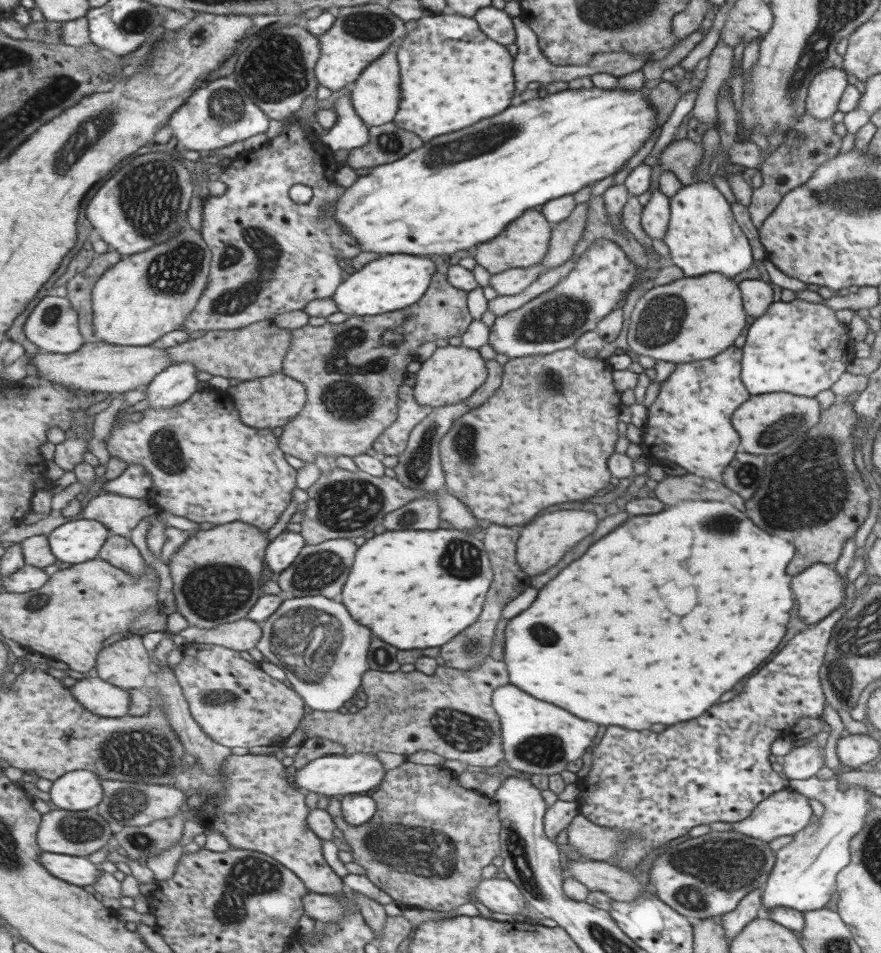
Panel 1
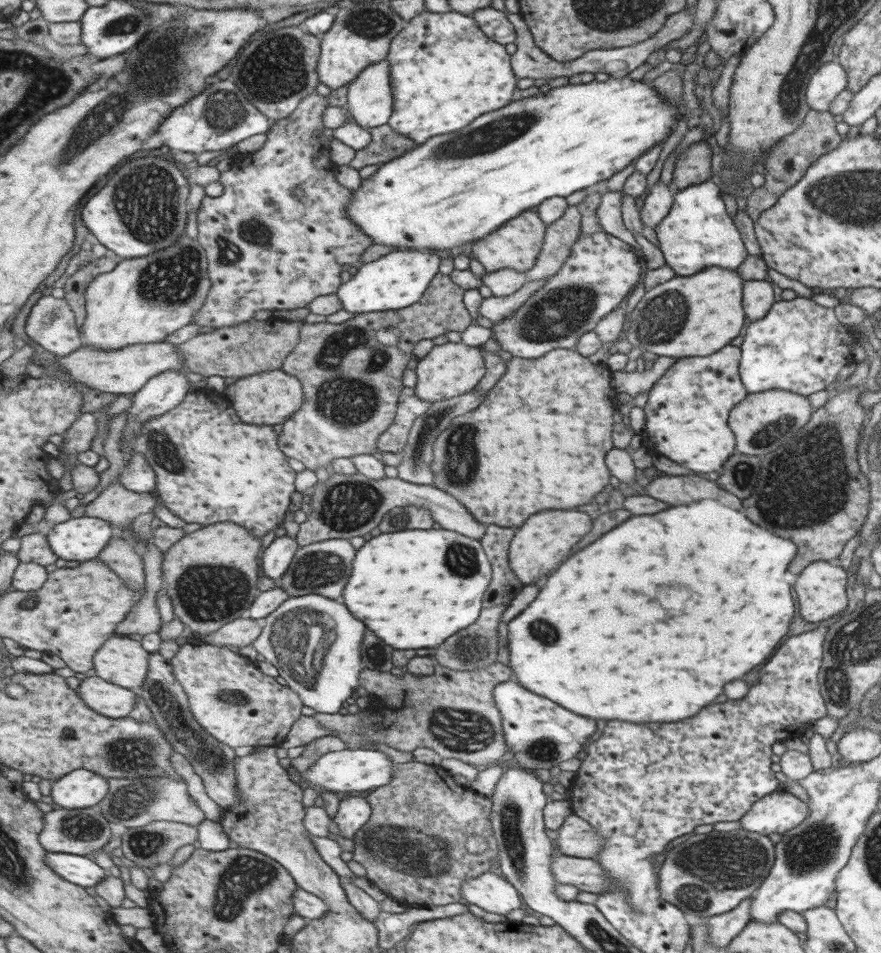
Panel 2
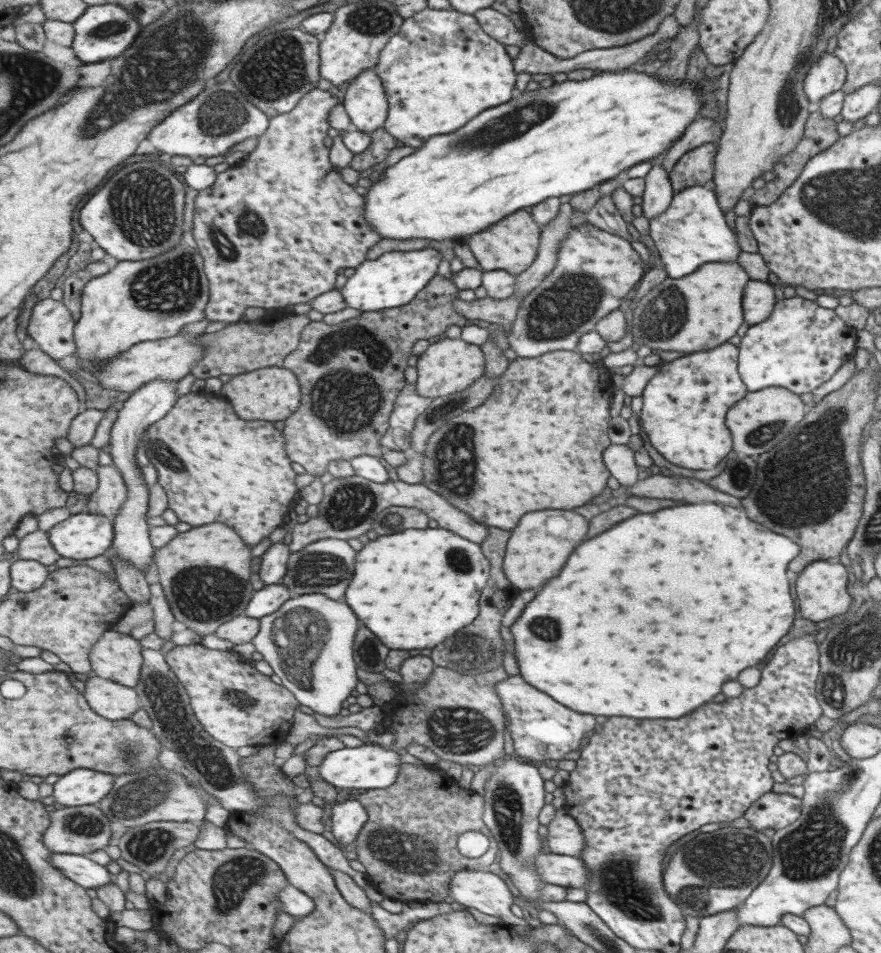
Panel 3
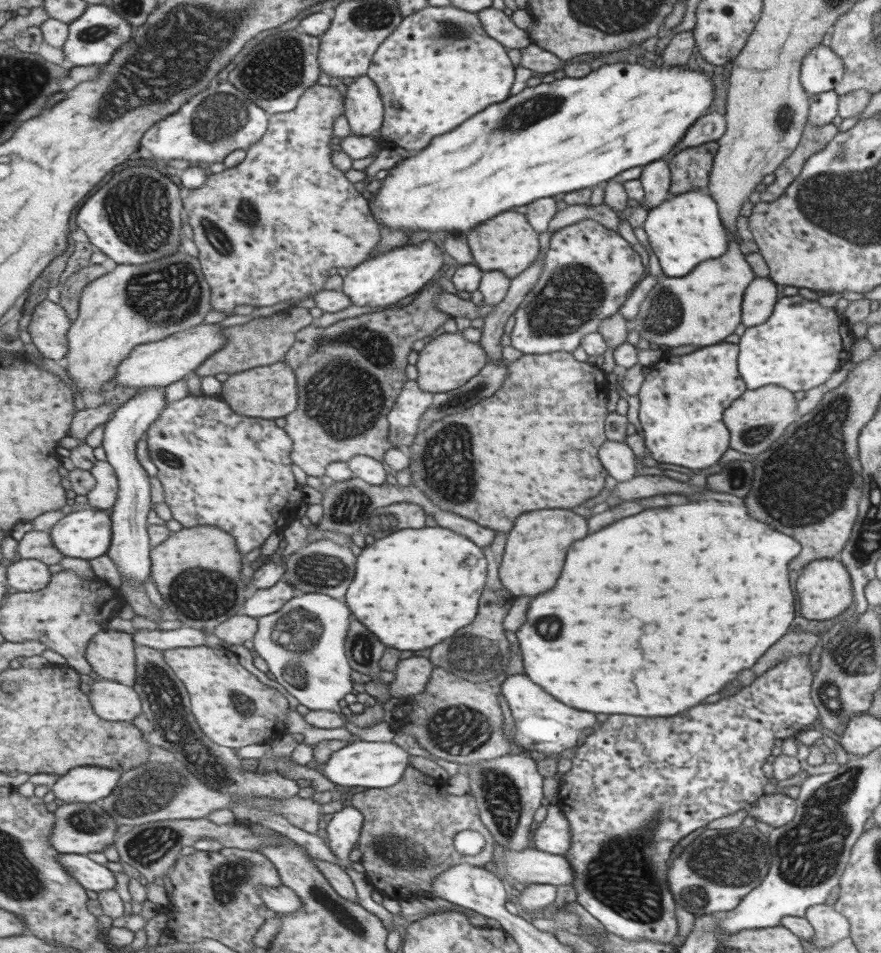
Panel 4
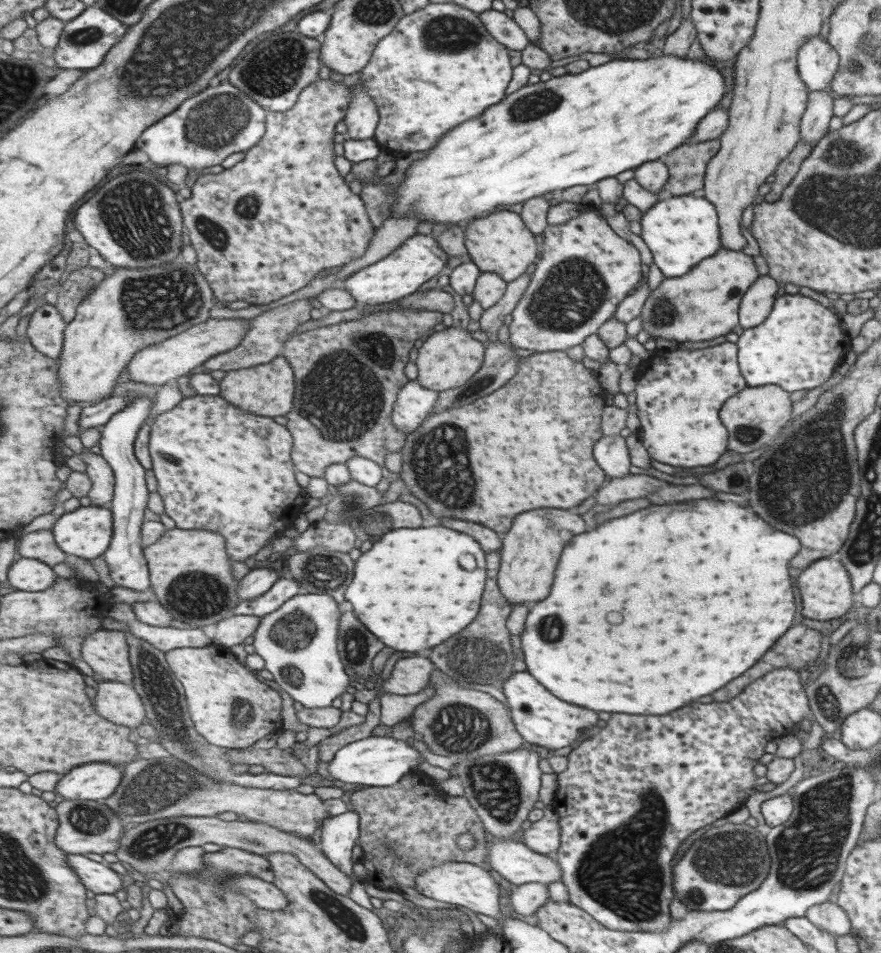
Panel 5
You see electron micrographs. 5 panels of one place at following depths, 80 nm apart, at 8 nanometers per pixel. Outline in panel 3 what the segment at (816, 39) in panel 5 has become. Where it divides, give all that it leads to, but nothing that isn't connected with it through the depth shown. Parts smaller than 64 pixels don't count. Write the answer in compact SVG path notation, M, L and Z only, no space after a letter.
M824 52L818 56L808 68L804 76L804 93L809 98L809 103L815 105L831 93L840 91L846 78L845 64L839 59L838 55Z

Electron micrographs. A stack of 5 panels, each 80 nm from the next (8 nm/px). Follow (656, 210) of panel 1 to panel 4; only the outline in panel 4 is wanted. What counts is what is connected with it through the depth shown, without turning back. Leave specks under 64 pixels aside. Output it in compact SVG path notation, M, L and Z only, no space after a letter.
M663 158L642 166L641 174L637 180L643 189L643 198L639 205L646 211L665 201L665 194L667 194L670 185L670 170Z

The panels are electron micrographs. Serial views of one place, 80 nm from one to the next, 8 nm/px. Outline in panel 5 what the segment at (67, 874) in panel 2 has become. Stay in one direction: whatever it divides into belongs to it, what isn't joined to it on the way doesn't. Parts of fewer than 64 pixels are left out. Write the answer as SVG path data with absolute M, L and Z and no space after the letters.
M77 854L69 860L69 864L76 869L84 885L96 895L115 894L117 890L127 887L127 878L109 869L105 862L95 862L83 854Z

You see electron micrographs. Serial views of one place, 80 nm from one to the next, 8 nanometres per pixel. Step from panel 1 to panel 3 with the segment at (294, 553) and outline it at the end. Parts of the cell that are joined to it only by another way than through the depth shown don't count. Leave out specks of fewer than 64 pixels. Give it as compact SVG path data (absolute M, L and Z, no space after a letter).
M281 541L270 545L262 555L262 562L258 575L268 584L281 583L288 572L289 560L292 556L290 544Z

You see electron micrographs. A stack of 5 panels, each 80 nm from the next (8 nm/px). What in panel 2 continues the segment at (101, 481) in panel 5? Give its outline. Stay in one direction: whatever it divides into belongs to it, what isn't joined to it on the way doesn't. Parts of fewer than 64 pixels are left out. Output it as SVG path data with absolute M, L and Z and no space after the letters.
M119 476L85 508L87 516L108 520L116 532L130 528L133 520L141 514L155 510L155 498L151 493L135 493L127 490Z

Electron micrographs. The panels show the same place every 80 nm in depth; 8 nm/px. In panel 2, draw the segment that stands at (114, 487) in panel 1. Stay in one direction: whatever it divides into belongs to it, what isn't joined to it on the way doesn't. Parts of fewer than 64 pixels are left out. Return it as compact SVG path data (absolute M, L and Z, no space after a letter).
M134 454L130 462L120 471L123 487L135 493L156 492L156 472L149 465L143 454Z

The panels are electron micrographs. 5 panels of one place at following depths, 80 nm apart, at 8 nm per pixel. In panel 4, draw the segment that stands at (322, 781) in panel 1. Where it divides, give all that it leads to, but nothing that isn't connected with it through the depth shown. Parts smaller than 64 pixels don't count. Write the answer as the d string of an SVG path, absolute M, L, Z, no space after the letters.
M356 740L345 748L337 750L325 763L325 776L341 786L364 786L366 789L391 787L399 782L404 775L405 767L409 766L409 754L401 750L395 743L368 742Z

